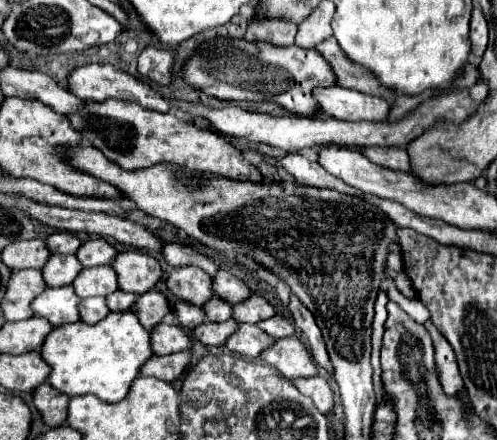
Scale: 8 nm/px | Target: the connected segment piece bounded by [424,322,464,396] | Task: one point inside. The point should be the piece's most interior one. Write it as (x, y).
(446, 366)

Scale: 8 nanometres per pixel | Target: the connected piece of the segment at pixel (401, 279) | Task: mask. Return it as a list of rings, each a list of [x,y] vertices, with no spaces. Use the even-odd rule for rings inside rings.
[[[402,272],[402,274],[396,274],[394,282],[396,282],[396,288],[398,288],[404,296],[408,296],[408,298],[416,298],[416,292],[414,292],[414,288],[412,288],[408,276],[404,276],[404,272]]]

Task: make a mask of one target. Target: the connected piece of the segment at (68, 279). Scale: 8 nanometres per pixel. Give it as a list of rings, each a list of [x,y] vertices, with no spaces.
[[[58,254],[58,256],[50,256],[50,260],[44,264],[42,268],[42,276],[46,286],[54,288],[54,286],[68,286],[72,284],[72,280],[78,276],[78,272],[82,270],[82,266],[78,264],[76,256],[72,254]]]

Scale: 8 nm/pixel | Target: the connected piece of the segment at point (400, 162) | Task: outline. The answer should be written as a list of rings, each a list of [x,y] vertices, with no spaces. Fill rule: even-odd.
[[[374,146],[374,148],[364,148],[362,154],[366,158],[370,158],[374,164],[390,168],[390,170],[402,170],[402,172],[410,172],[410,158],[406,154],[404,148],[396,148],[396,146]]]

